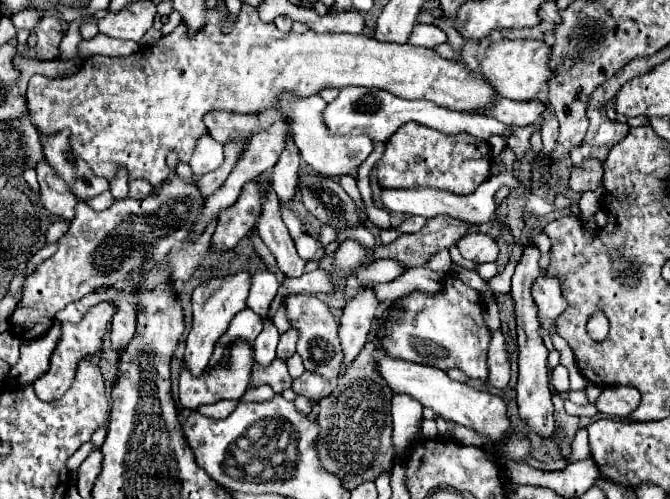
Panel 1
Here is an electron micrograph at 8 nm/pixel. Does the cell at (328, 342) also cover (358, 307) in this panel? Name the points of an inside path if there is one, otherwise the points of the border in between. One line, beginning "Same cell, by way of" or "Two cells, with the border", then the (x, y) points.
Two cells, with the border (338, 318), (338, 337), (344, 354), (342, 365), (340, 367), (340, 375)

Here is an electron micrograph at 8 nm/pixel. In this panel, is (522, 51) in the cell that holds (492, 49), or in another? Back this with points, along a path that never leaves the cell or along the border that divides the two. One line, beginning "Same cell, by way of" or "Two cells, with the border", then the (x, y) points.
Same cell, by way of (507, 47)

